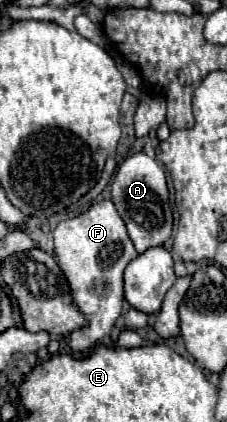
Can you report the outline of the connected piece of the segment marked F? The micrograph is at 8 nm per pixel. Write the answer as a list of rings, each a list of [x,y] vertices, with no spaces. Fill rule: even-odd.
[[[111,200],[95,202],[87,212],[63,220],[55,232],[55,254],[57,264],[61,266],[69,286],[71,296],[77,308],[87,316],[89,324],[81,330],[75,330],[69,336],[69,346],[73,352],[87,352],[99,344],[101,338],[111,334],[115,320],[121,314],[123,302],[123,270],[139,254],[129,240],[125,222],[115,210]]]

